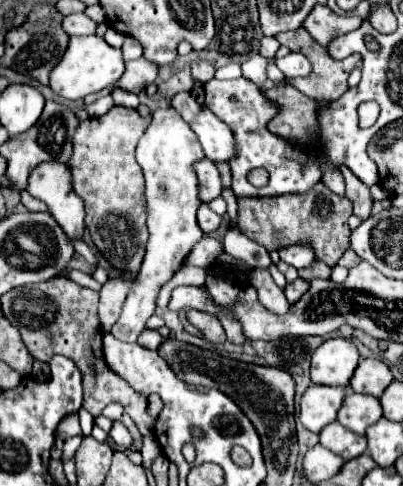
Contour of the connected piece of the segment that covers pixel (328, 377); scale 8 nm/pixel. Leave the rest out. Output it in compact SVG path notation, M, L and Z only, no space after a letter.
M347 338L325 340L311 358L311 380L313 384L325 386L347 386L359 362L359 350L355 342Z

